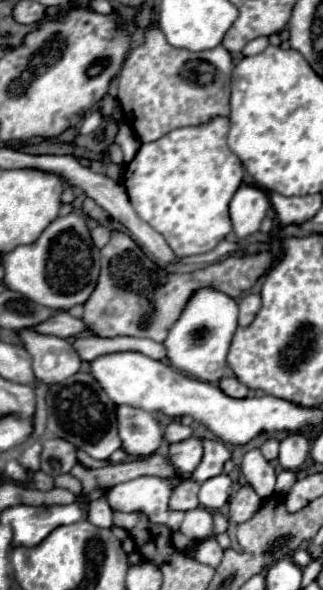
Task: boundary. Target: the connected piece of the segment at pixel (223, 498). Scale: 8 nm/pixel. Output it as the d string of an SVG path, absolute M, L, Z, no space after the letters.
M221 473L221 477L211 477L209 481L201 483L199 491L199 503L207 509L219 509L223 507L231 497L231 479L229 475Z

